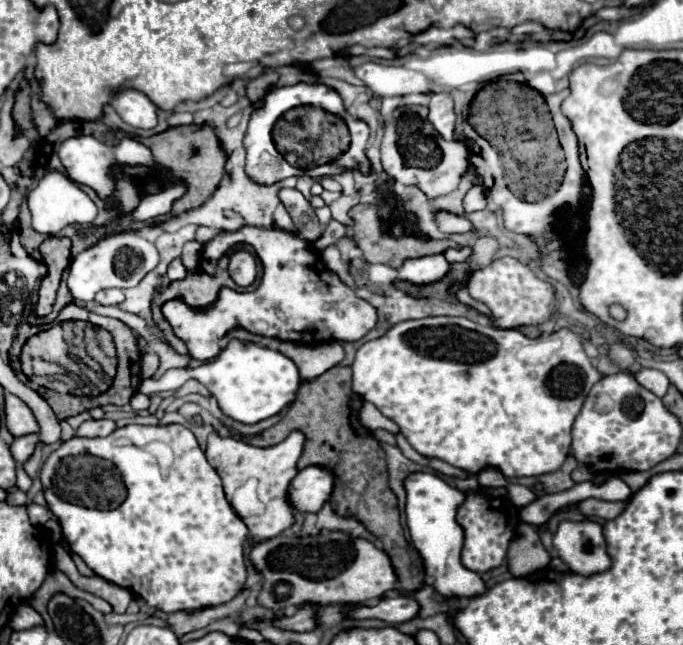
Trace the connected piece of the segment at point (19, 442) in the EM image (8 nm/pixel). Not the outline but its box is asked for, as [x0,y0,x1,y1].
[10,434,38,464]

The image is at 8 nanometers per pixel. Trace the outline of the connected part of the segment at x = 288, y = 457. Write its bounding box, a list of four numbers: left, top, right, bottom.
[206,430,304,540]

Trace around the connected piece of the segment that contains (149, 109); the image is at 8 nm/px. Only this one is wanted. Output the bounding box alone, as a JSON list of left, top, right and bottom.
[110,90,158,130]

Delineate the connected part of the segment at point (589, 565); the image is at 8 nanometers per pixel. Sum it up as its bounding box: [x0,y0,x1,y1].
[554,522,612,574]

